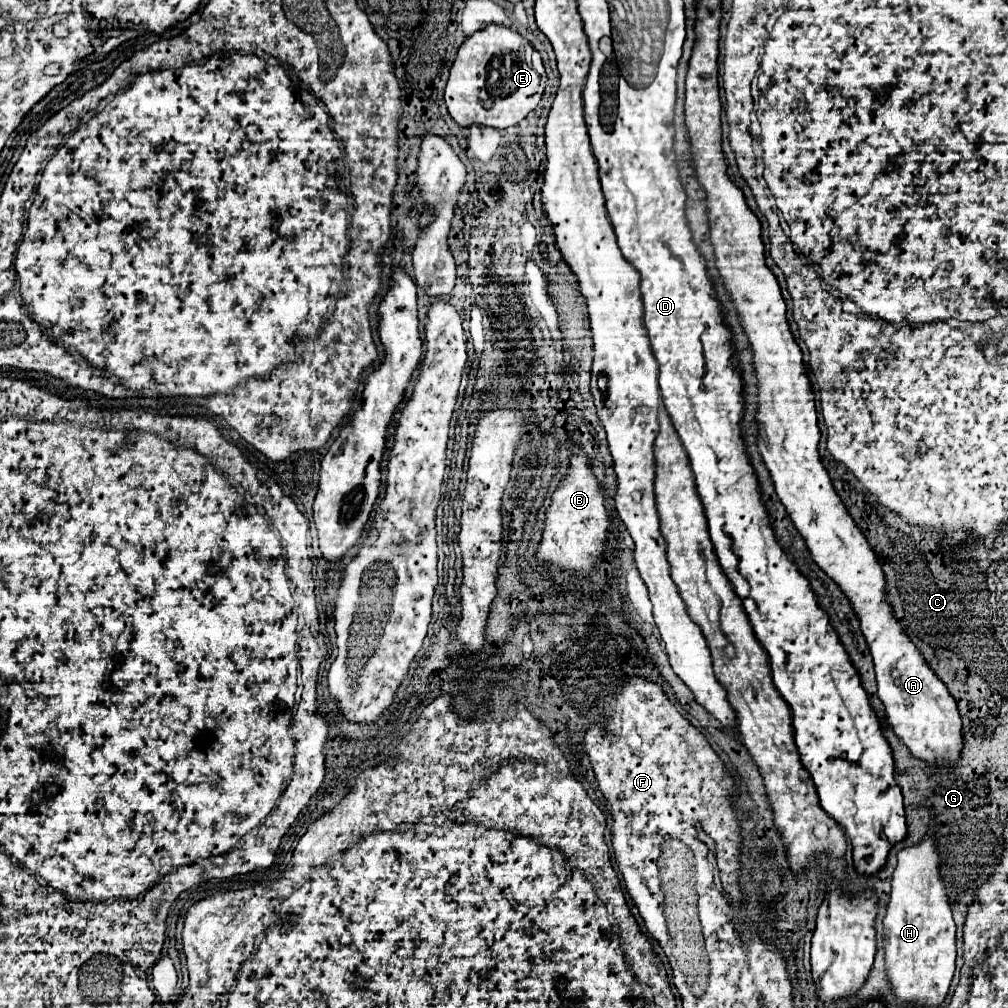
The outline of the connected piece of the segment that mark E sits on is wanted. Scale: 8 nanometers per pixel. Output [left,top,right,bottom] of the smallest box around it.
[444,24,546,130]

